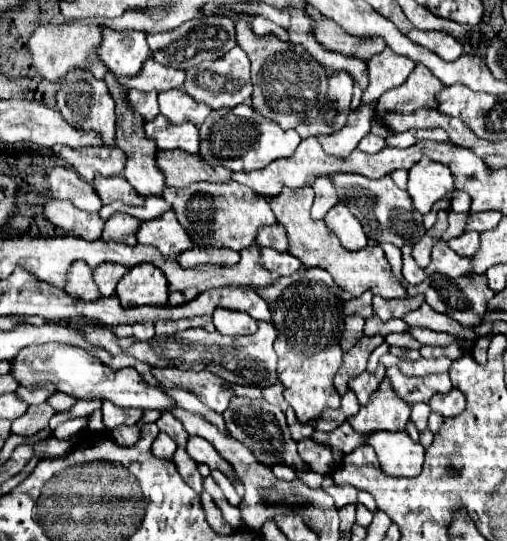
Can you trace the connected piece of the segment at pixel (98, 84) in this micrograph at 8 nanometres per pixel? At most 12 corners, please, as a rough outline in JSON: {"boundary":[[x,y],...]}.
{"boundary":[[72,70],[56,94],[58,110],[114,146],[116,106],[104,80]]}

